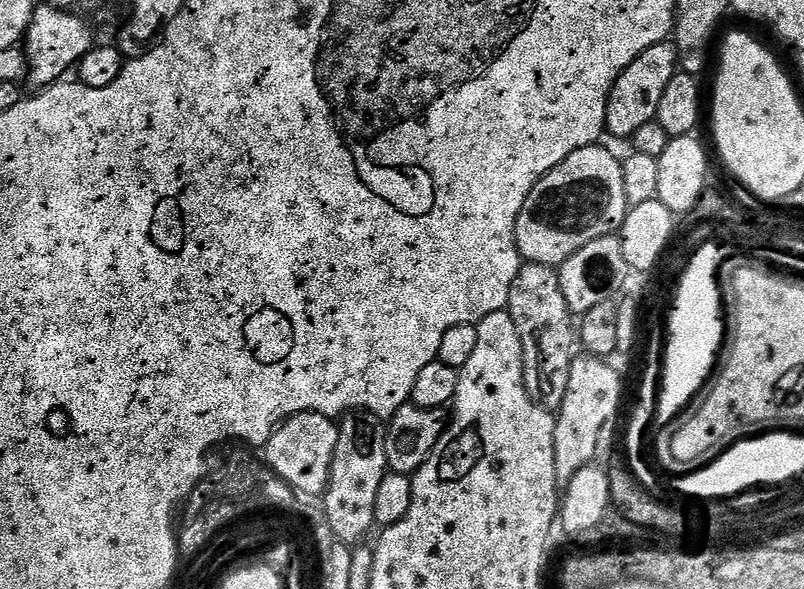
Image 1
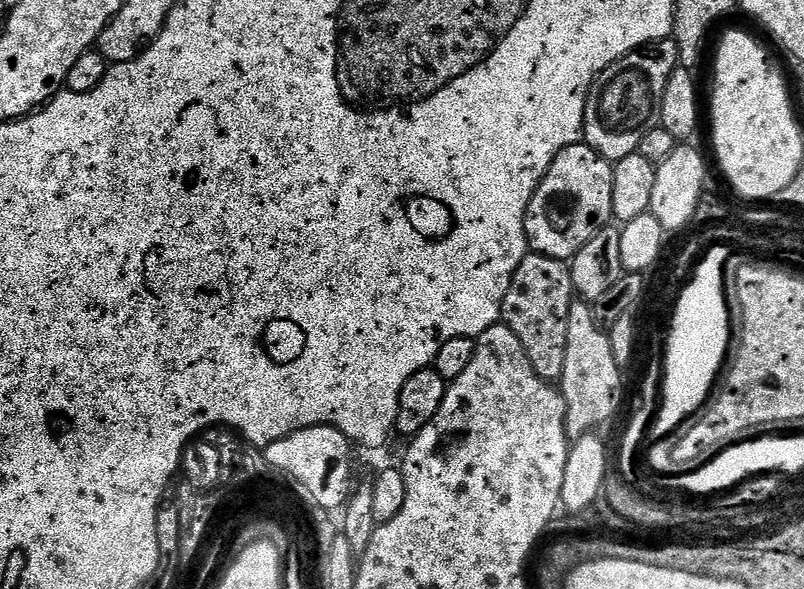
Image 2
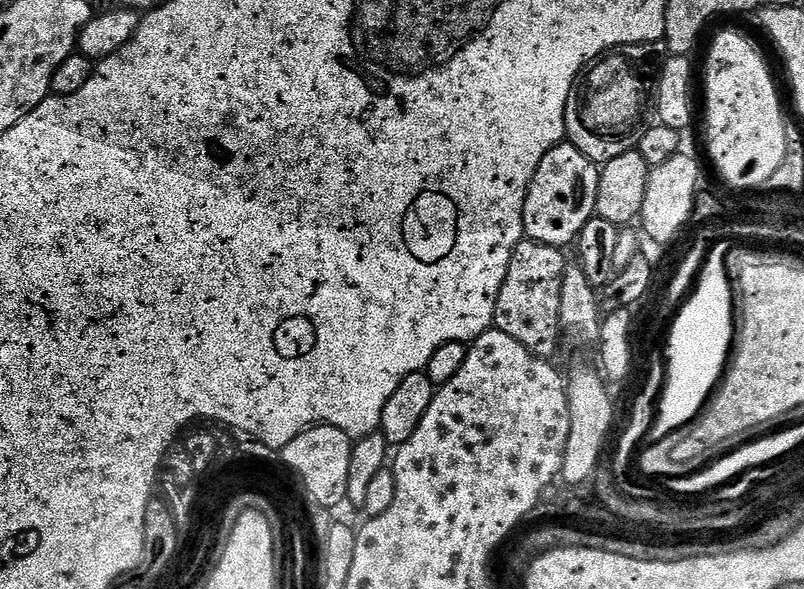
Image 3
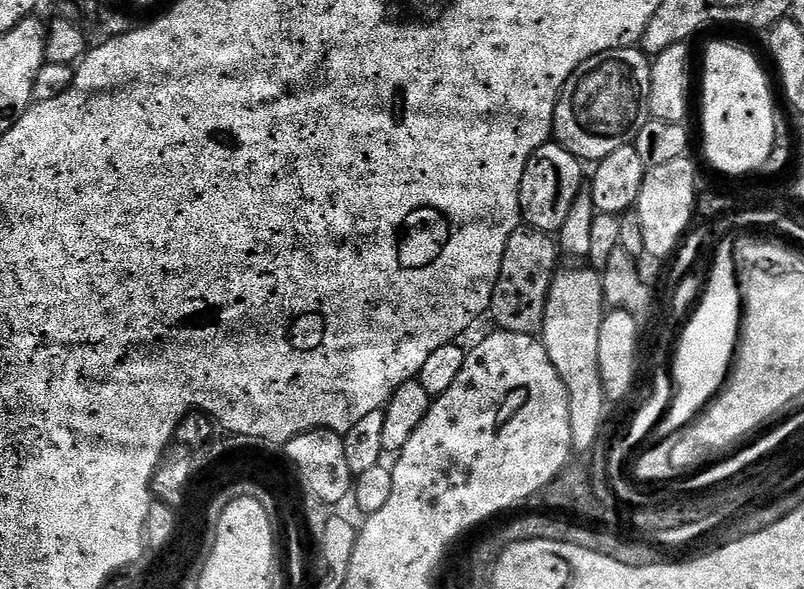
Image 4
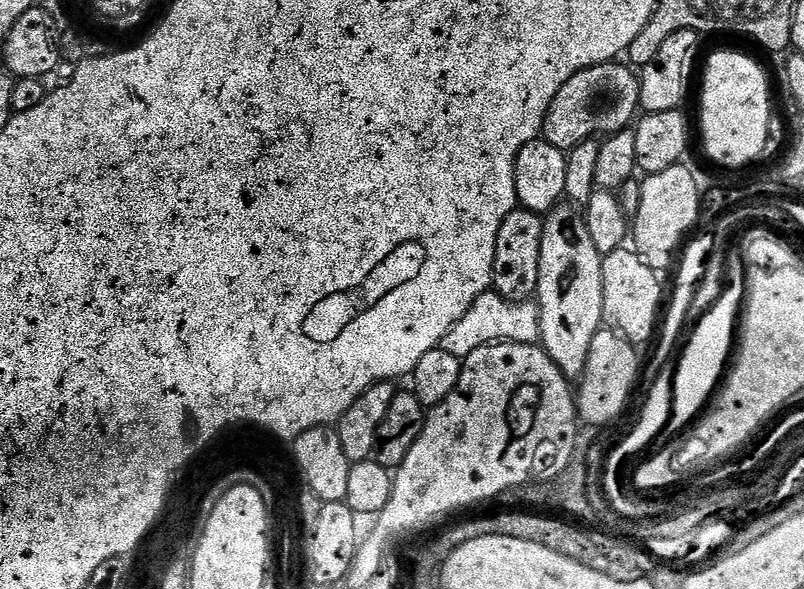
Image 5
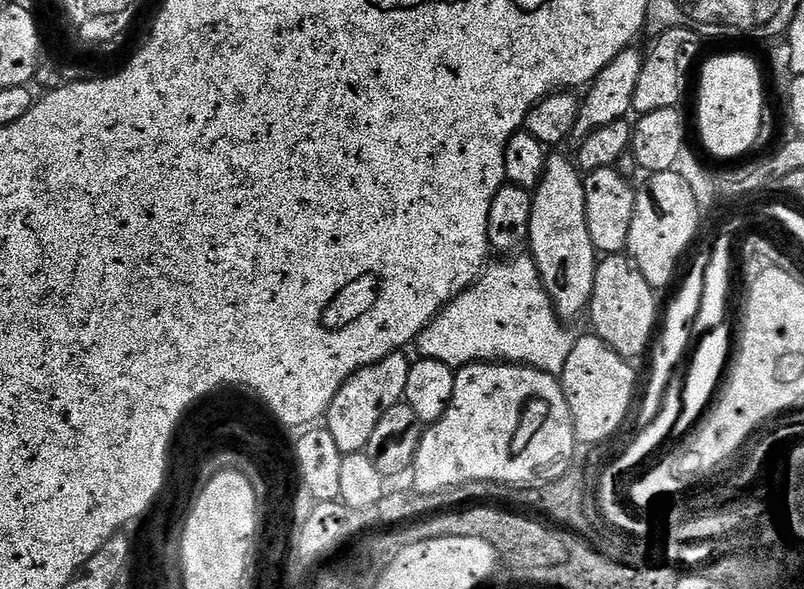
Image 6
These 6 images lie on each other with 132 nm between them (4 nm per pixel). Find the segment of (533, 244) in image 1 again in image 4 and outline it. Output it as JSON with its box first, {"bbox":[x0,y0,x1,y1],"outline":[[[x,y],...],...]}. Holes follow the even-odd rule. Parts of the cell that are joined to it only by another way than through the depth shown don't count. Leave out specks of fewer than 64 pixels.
{"bbox":[518,142,586,234],"outline":[[[549,142],[542,145],[530,158],[530,162],[525,164],[522,174],[522,186],[518,189],[518,212],[523,223],[529,228],[536,228],[540,232],[549,234],[559,233],[560,228],[570,218],[570,210],[574,207],[574,202],[580,192],[586,188],[586,168],[585,165],[570,150],[566,150],[561,144]]]}

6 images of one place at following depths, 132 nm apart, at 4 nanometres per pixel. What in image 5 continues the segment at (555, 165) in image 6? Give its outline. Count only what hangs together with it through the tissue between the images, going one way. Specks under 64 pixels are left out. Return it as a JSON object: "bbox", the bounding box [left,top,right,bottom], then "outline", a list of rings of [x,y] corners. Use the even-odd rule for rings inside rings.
{"bbox":[536,206,604,378],"outline":[[[557,206],[543,217],[542,258],[538,262],[538,286],[536,296],[540,309],[540,340],[542,347],[561,372],[569,378],[576,378],[584,371],[584,360],[590,350],[590,342],[594,342],[594,334],[601,331],[604,319],[604,303],[602,302],[602,262],[604,257],[594,246],[590,238],[590,230],[586,226],[583,215],[575,207]]]}

